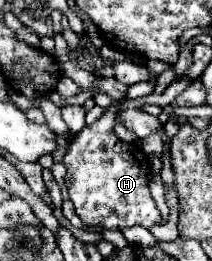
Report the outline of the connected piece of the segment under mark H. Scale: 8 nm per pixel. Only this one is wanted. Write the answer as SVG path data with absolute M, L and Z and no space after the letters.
M113 101L103 115L93 123L93 125L85 125L83 131L73 139L73 143L69 145L63 163L67 167L67 175L69 179L69 197L75 205L75 213L81 217L81 221L85 225L101 225L105 229L123 229L123 227L133 227L133 225L155 225L155 221L159 221L159 211L155 207L155 201L151 197L149 191L149 161L147 155L143 153L143 149L137 143L123 143L113 127L115 127L115 117L119 113L119 105L121 101Z

